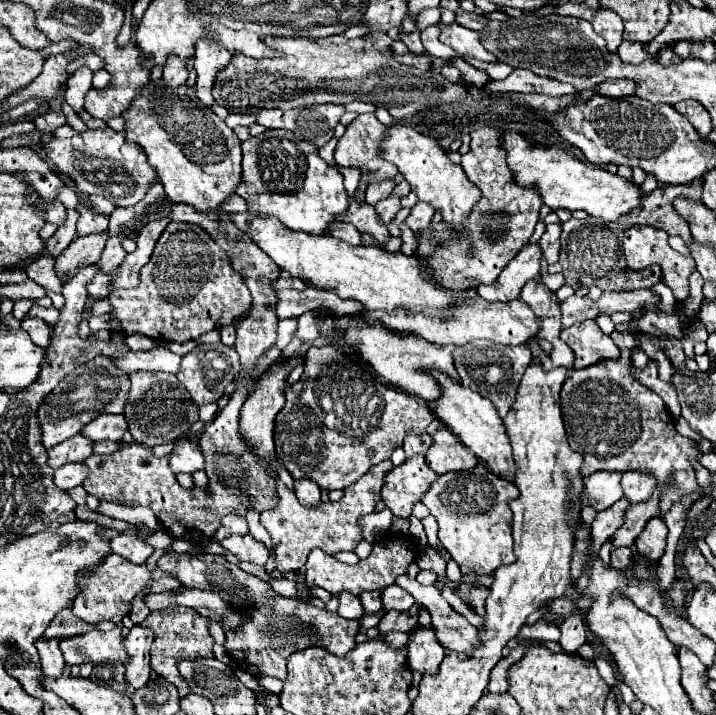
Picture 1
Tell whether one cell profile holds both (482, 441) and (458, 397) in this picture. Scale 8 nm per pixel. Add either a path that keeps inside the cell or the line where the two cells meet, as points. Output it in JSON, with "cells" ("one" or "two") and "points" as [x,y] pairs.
{"cells":"one","points":[[476,419]]}

